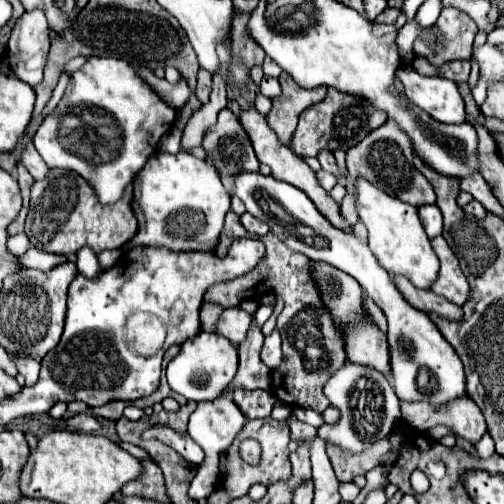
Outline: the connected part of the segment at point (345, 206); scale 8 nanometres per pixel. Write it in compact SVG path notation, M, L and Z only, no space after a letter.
M349 188L347 190L347 196L343 198L343 202L341 202L341 216L347 220L347 222L351 222L351 226L353 224L357 224L357 212L355 212L355 192Z

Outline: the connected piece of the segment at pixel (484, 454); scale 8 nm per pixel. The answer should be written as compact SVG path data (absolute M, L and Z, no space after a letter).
M485 434L485 436L481 438L481 442L479 442L479 444L475 444L475 448L479 450L479 456L481 456L481 458L491 458L491 456L495 454L493 438L491 438L489 434Z

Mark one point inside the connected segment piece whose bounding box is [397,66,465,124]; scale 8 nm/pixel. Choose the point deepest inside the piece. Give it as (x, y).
(440, 97)

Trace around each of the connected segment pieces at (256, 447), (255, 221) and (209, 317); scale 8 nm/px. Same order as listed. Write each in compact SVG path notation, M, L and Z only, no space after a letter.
M254 439L245 440L240 445L240 454L249 464L257 464L261 458L261 447Z
M245 212L245 214L241 216L241 224L243 224L245 230L251 232L251 234L259 234L259 236L263 236L263 234L269 232L269 226L263 224L259 218L253 218L249 212Z
M205 304L201 308L201 328L205 332L215 332L215 322L221 316L221 312L223 312L221 306L217 306L217 304Z

